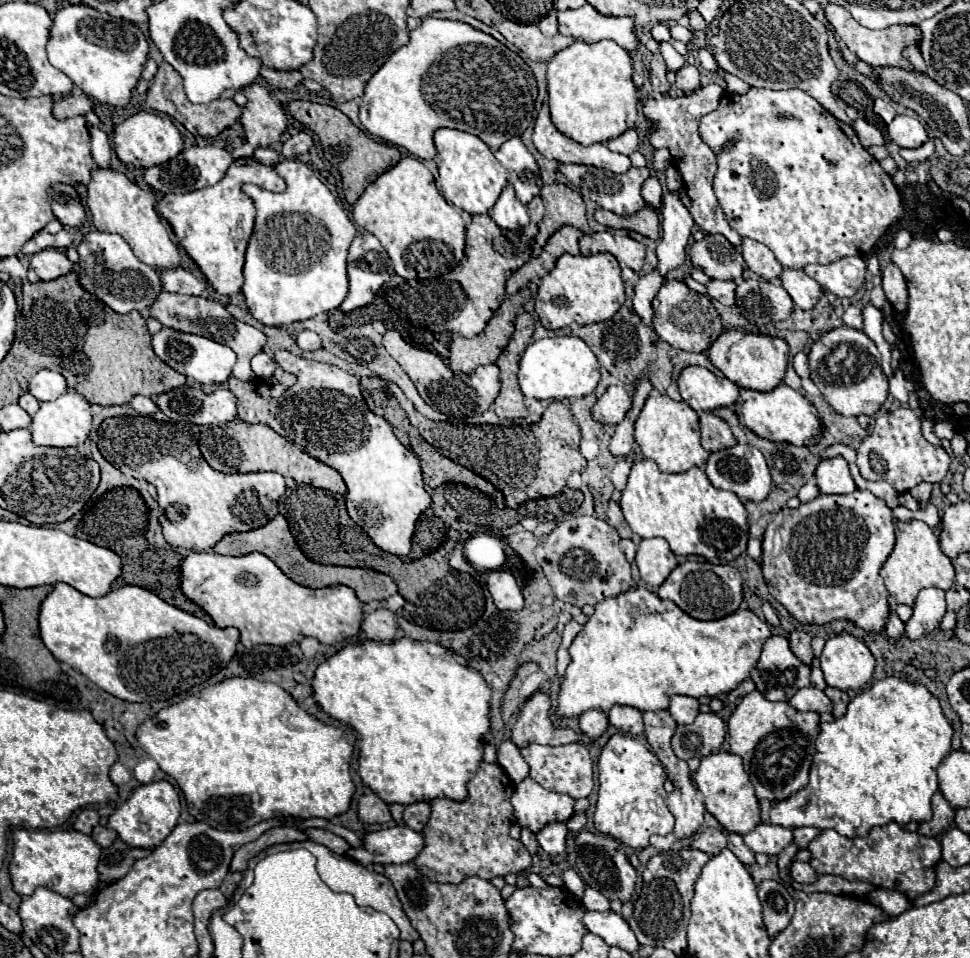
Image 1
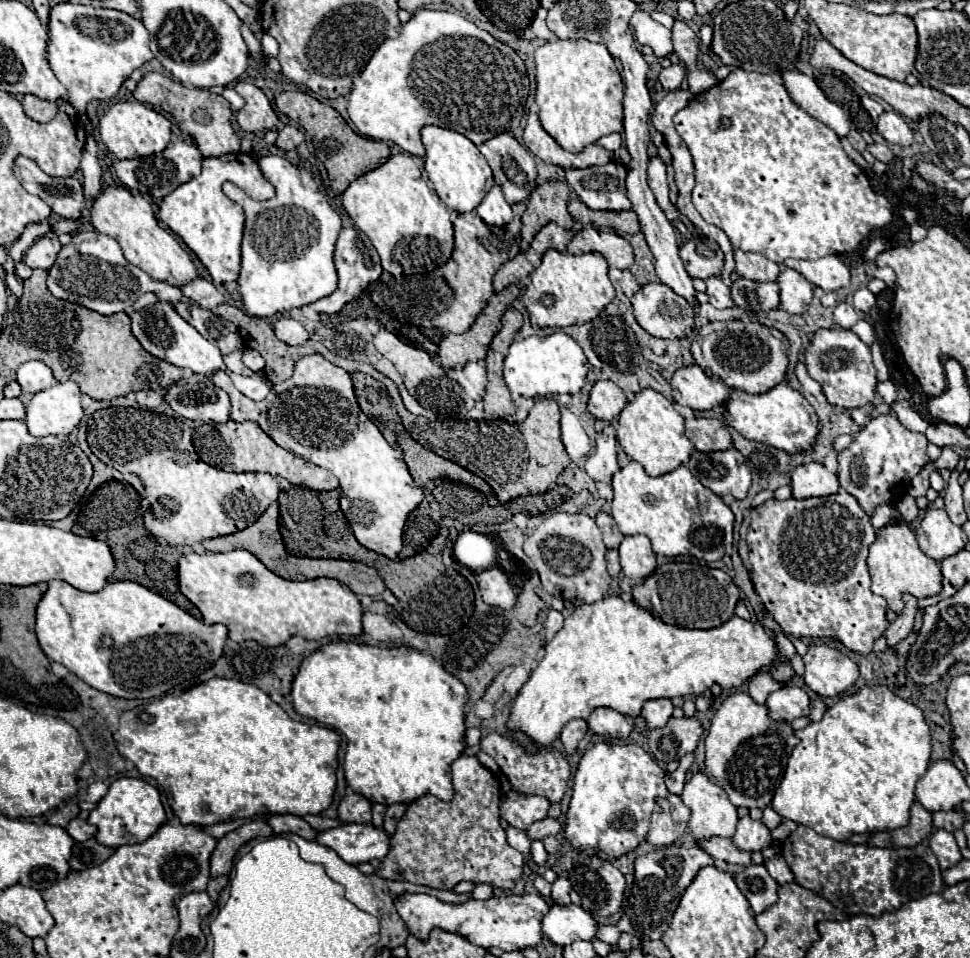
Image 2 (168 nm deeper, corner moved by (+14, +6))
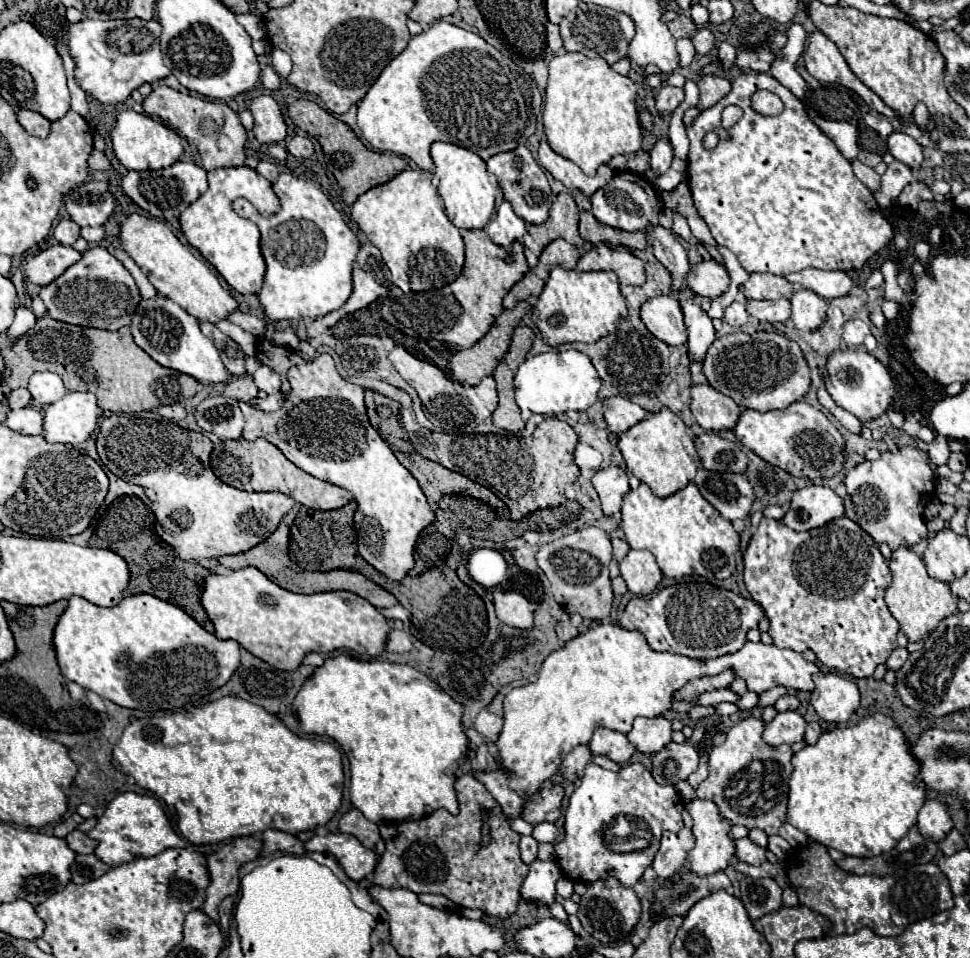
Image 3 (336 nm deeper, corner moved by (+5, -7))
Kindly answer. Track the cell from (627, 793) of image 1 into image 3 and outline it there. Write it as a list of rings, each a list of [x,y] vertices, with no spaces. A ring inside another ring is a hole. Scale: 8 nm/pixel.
[[[589,763],[579,787],[569,797],[565,837],[555,843],[555,859],[571,881],[591,883],[613,875],[631,887],[653,863],[661,833],[683,827],[683,807],[677,789],[673,785],[659,785],[643,763],[621,765],[617,773]]]

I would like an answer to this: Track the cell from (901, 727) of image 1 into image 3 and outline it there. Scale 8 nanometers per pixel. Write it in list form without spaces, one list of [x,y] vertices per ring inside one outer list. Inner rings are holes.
[[[871,713],[851,727],[837,727],[825,731],[815,745],[805,745],[793,755],[793,775],[789,781],[789,809],[787,821],[807,837],[833,847],[851,857],[881,855],[891,851],[909,827],[917,823],[917,813],[925,803],[925,783],[915,785],[921,773],[921,763],[911,753],[911,745],[903,729],[891,715]]]

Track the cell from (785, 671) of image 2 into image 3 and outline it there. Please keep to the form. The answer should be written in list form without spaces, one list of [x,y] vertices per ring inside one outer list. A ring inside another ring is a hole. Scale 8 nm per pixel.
[[[783,695],[777,699],[775,709],[777,711],[787,711],[787,709],[797,709],[799,707],[799,699],[795,695]]]

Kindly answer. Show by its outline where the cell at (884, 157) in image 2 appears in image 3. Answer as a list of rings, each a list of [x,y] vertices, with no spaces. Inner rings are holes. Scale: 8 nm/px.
[[[893,161],[891,165],[887,165],[887,171],[881,177],[881,189],[875,193],[877,203],[881,207],[889,207],[891,201],[897,199],[903,187],[909,185],[911,181],[913,181],[911,169],[899,161]]]

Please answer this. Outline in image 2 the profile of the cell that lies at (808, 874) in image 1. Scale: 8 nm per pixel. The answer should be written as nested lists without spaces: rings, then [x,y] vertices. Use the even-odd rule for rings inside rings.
[[[776,854],[772,860],[766,860],[766,870],[770,872],[770,876],[778,882],[778,884],[788,884],[794,880],[794,874],[790,872],[788,864],[784,862],[782,854]]]

